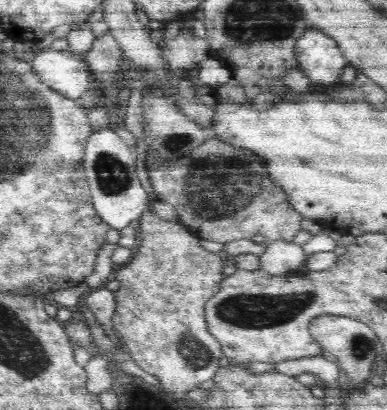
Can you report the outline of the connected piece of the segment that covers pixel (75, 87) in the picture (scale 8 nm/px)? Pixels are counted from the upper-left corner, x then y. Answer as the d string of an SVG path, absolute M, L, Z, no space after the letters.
M37 48L32 62L41 81L58 94L77 100L89 91L90 71L77 54Z

